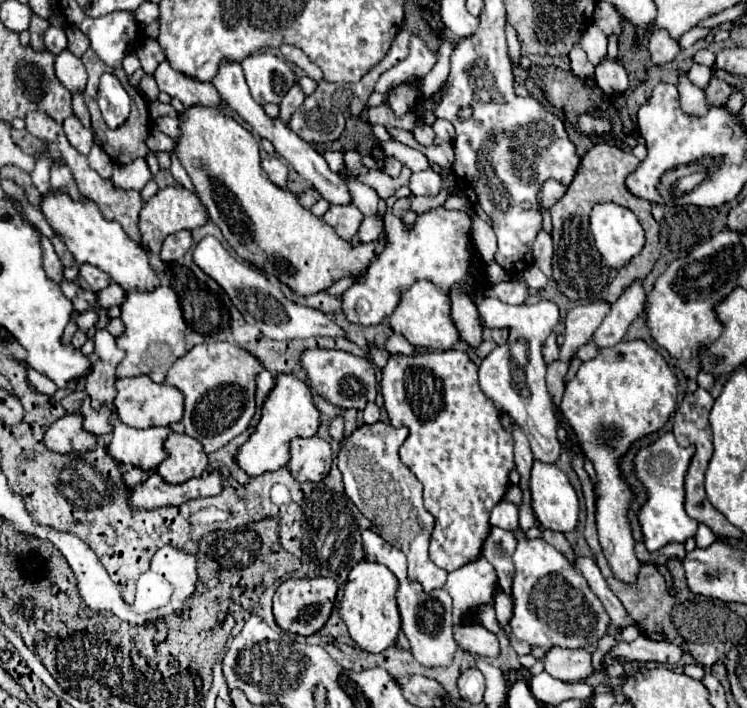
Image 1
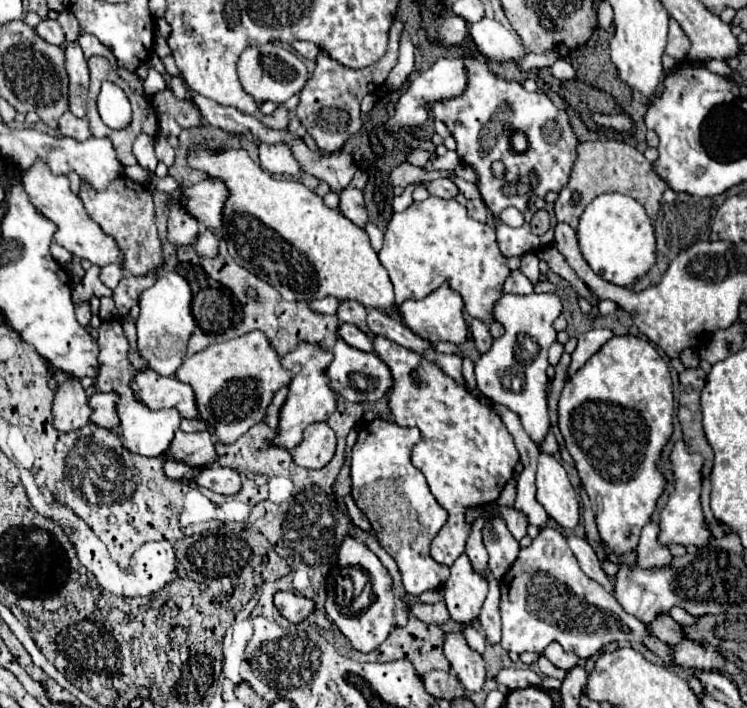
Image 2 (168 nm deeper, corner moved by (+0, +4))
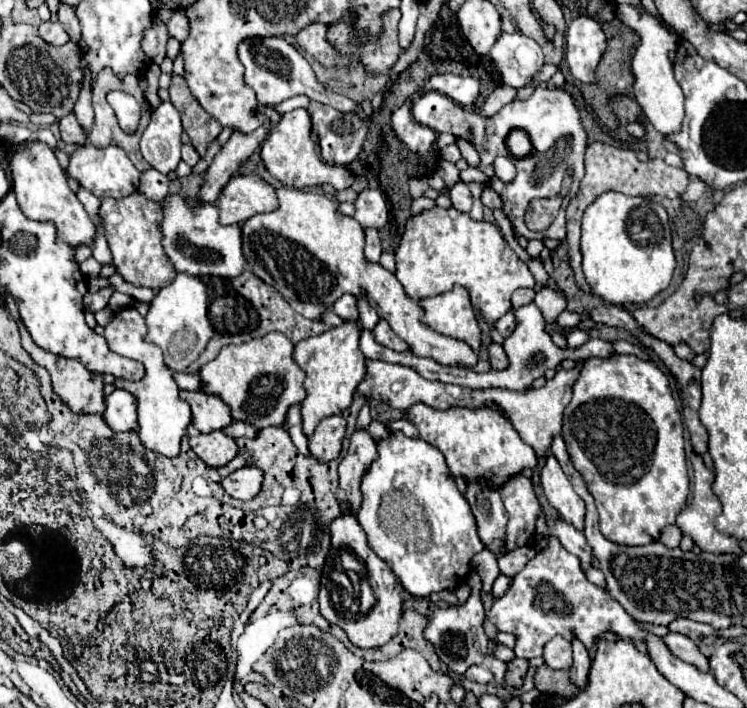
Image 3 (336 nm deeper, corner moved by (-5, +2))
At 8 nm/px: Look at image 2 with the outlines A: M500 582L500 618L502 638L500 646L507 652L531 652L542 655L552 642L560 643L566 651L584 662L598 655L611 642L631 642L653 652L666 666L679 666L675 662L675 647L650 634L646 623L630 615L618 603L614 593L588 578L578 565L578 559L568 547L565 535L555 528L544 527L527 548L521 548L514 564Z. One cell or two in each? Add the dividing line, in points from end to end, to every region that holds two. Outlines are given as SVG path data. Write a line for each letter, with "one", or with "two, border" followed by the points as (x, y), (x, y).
A: one

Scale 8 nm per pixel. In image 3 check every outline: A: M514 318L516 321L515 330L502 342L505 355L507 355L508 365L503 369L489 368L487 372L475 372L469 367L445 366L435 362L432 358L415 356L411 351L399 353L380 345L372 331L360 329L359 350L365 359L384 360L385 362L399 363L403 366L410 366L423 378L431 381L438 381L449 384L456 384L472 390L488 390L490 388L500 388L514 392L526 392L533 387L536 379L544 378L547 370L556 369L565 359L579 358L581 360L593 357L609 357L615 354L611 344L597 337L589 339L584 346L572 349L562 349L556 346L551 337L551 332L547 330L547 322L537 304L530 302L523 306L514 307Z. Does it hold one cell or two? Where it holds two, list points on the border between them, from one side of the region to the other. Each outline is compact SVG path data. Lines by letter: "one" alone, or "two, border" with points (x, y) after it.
A: one

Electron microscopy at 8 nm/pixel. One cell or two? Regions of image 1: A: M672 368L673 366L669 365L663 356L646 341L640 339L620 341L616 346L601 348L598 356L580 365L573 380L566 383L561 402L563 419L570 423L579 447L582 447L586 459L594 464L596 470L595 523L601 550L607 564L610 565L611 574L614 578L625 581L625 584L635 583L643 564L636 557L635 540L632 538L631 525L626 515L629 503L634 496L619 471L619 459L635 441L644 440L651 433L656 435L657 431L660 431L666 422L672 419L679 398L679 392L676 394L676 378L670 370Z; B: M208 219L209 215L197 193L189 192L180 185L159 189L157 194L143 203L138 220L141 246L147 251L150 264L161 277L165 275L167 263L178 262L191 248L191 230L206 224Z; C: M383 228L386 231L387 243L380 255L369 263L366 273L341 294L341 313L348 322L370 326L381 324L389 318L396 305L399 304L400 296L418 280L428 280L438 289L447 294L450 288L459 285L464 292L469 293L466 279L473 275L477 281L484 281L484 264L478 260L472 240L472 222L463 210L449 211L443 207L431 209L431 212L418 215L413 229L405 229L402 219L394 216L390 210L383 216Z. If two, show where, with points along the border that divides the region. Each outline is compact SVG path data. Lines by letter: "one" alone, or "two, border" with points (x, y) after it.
A: one
B: two, border (190, 231), (182, 228), (171, 232), (163, 240), (158, 254), (165, 264)
C: one

